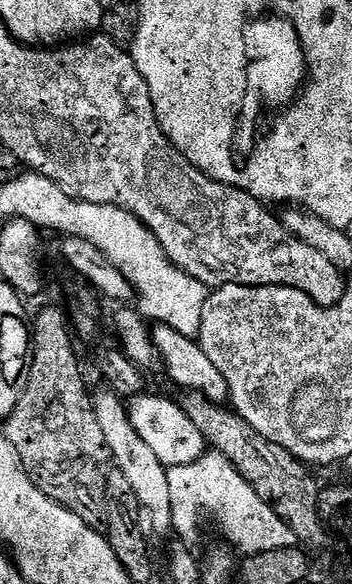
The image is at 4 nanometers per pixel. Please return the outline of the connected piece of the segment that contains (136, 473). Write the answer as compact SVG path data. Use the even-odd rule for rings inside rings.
M95 399L94 415L104 428L104 440L106 447L110 450L113 465L124 474L125 479L132 484L132 489L139 498L141 509L148 515L155 534L170 534L172 522L172 499L168 493L168 468L160 460L156 460L156 452L148 448L141 436L136 432L132 424L127 405L118 400ZM151 518L151 520L150 520ZM155 530L155 532L154 532Z

